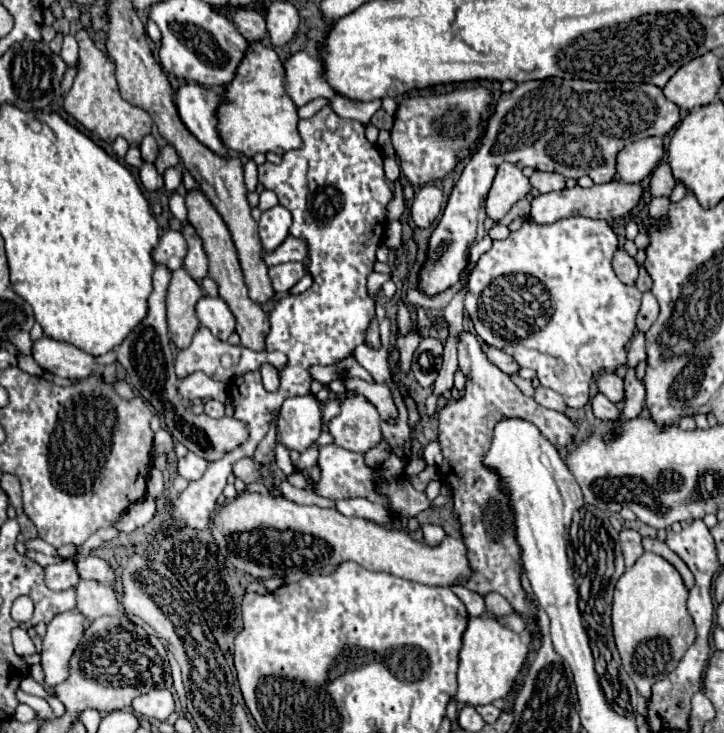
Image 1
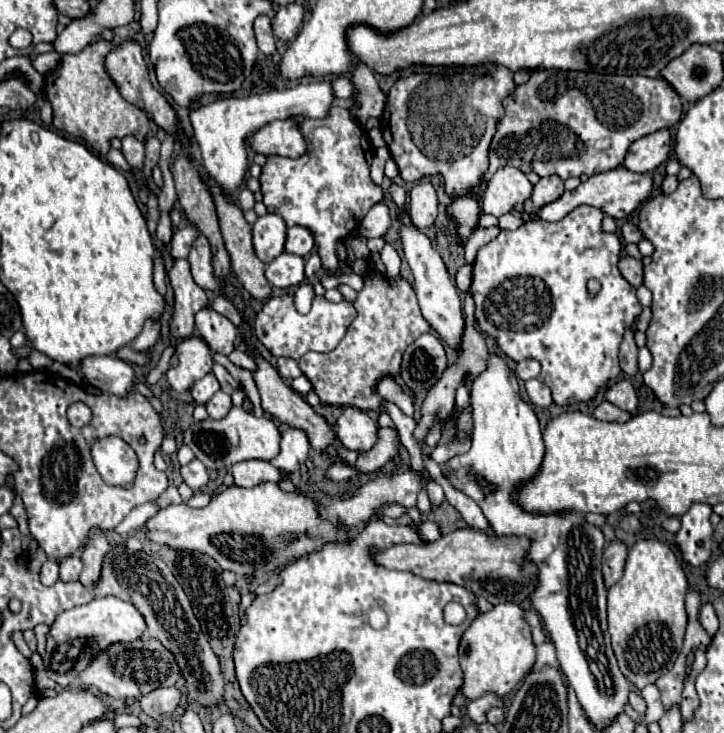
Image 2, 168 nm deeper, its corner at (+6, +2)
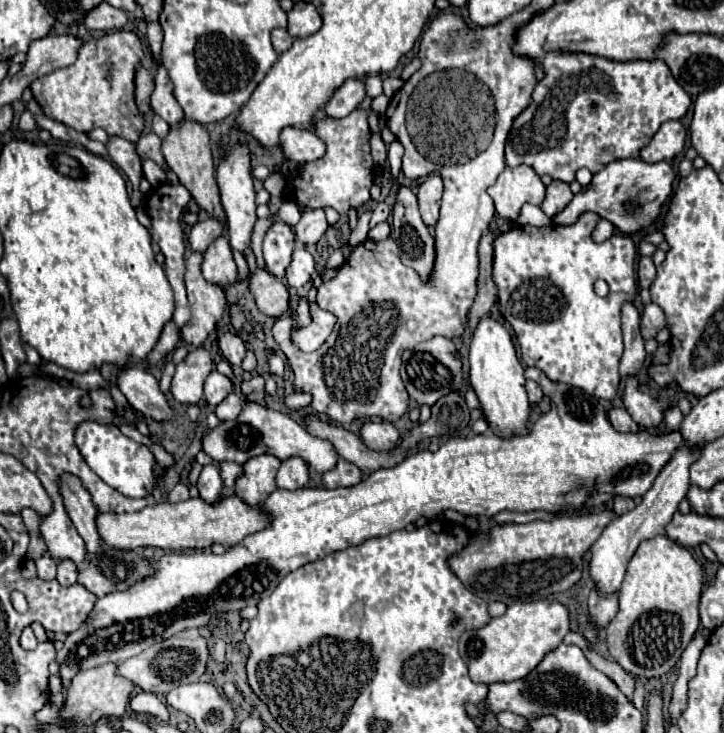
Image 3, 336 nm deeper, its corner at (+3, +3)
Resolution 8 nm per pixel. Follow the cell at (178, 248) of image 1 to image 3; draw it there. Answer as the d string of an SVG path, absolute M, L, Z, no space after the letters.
M209 217L205 221L199 221L197 225L191 227L189 231L189 245L193 251L199 251L199 253L205 253L205 249L221 235L225 235L227 227L225 223Z

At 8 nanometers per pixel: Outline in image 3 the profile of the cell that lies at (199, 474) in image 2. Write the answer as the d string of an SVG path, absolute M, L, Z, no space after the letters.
M205 465L201 475L199 475L197 487L199 487L201 499L205 503L215 503L223 491L223 481L219 477L219 469L215 465Z

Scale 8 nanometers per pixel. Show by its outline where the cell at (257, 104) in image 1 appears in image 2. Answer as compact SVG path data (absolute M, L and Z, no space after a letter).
M294 118L274 120L270 122L270 126L262 126L262 130L250 134L248 144L254 152L264 156L278 154L278 156L298 158L306 152L306 142L298 132L298 124Z

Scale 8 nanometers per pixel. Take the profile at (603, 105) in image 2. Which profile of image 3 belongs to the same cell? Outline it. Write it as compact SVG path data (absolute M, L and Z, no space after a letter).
M547 53L543 59L543 71L545 79L537 83L533 103L515 119L511 127L505 157L509 167L525 163L533 167L537 175L549 175L565 183L575 181L575 173L581 167L597 173L611 161L639 157L641 149L649 145L661 123L681 119L691 105L691 97L673 79L669 67L661 59L605 61L605 57L593 57L589 53Z

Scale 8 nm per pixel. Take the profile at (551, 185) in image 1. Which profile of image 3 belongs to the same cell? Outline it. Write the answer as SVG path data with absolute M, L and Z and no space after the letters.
M553 181L549 187L547 187L547 197L545 201L541 203L541 209L545 215L549 217L555 217L561 209L565 209L565 205L573 199L573 193L569 189L567 183L563 181Z

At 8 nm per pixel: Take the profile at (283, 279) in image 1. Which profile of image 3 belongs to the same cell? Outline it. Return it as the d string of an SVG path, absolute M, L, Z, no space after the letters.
M297 247L295 253L293 253L293 261L291 261L291 265L287 269L287 275L285 275L287 285L295 287L295 289L305 287L311 281L313 271L315 271L313 255L305 247Z

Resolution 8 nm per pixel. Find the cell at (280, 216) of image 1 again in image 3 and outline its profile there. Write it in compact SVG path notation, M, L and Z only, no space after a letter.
M283 221L273 223L263 241L263 255L265 255L267 271L275 275L277 279L281 279L285 275L285 269L291 263L293 249L295 249L293 229Z

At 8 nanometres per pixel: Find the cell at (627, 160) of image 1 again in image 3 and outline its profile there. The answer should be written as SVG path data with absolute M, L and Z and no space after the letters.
M665 121L651 139L651 143L641 151L641 159L647 163L669 161L683 151L685 137L687 129L681 121Z

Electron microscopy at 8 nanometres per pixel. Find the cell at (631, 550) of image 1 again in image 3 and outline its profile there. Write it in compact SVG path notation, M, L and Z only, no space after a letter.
M595 589L589 595L587 601L587 611L591 617L591 625L597 625L597 629L605 629L609 625L609 621L617 615L617 593L609 595L609 597L601 597Z

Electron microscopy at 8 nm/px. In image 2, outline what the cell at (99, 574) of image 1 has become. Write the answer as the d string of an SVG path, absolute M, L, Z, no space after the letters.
M72 554L72 556L60 560L60 580L64 580L64 582L78 580L80 572L82 572L82 558L80 558L80 554Z

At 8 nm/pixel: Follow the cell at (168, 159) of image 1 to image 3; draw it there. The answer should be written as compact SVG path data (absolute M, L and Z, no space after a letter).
M147 133L147 135L141 135L139 141L135 143L135 151L141 159L151 159L155 161L163 171L167 171L167 163L161 155L161 139L155 135L155 133Z

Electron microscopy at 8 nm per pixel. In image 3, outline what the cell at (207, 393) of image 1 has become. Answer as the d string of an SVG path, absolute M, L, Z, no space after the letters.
M213 369L205 381L205 399L211 407L217 407L229 393L233 391L233 383L229 377L221 375L217 369Z

